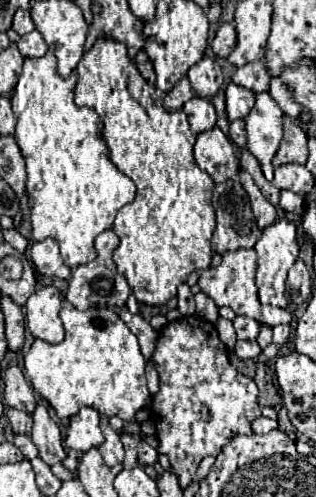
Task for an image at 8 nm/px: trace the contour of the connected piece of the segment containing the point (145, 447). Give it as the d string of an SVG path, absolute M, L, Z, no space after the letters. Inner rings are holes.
M140 441L138 443L138 461L142 465L154 465L158 461L158 451L150 447L146 441Z

